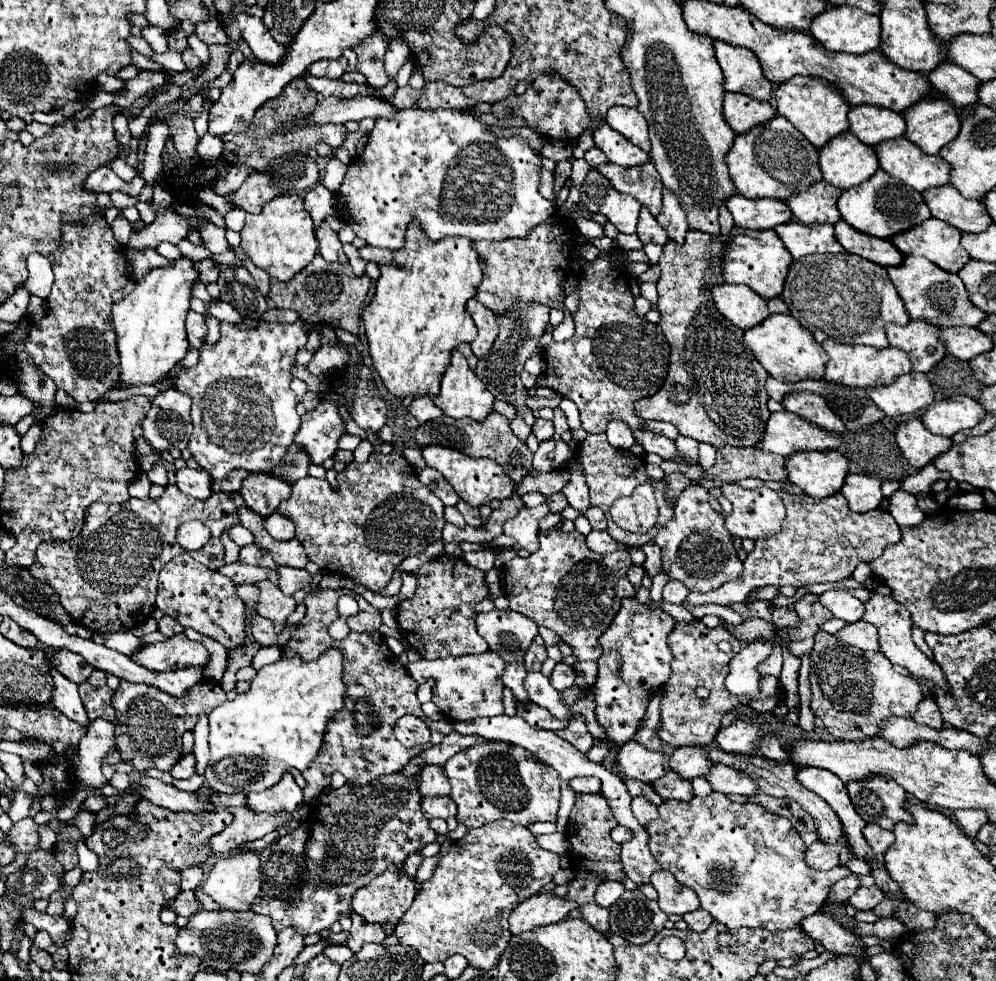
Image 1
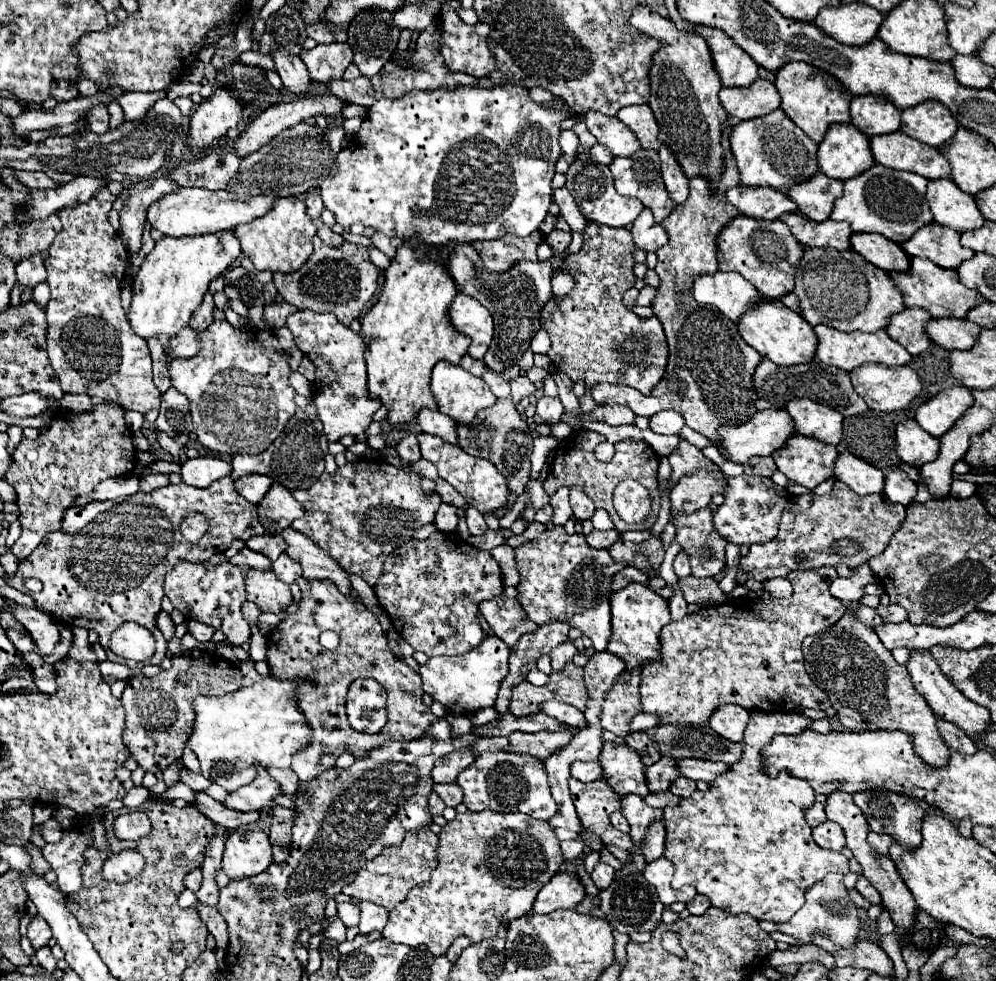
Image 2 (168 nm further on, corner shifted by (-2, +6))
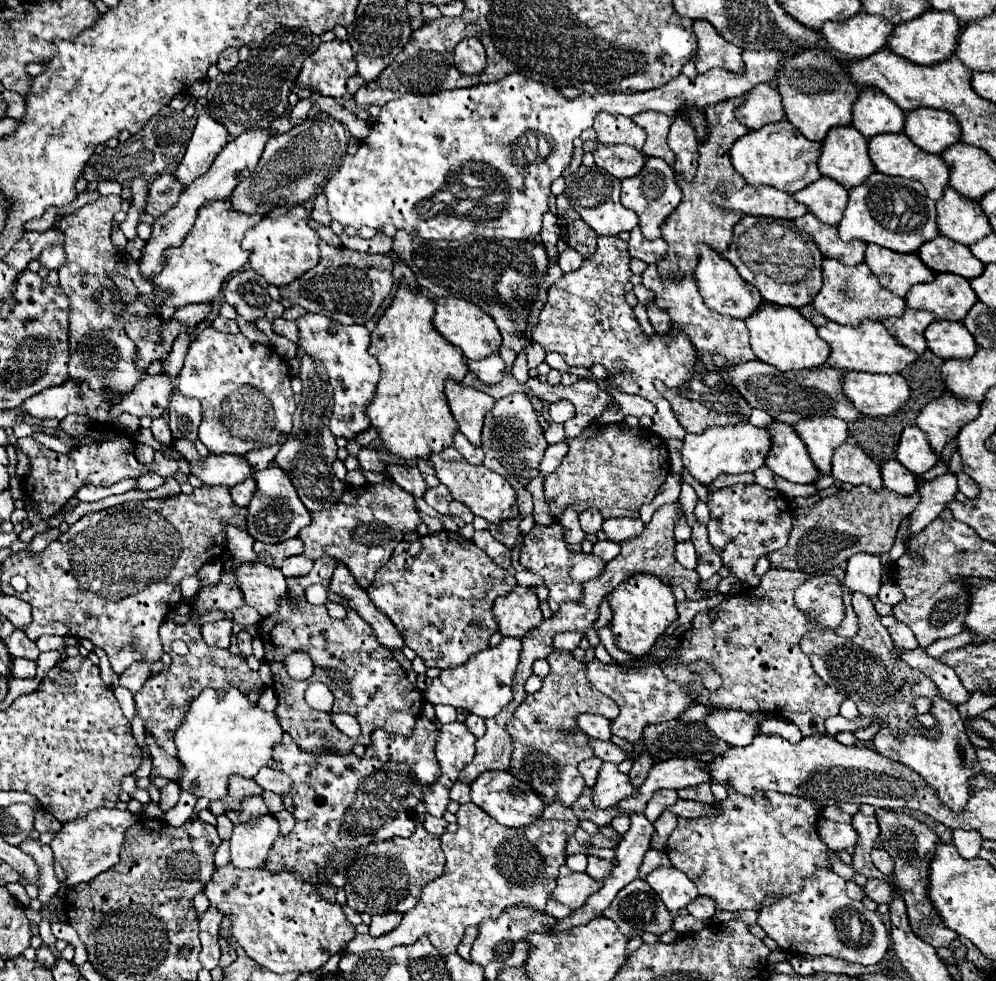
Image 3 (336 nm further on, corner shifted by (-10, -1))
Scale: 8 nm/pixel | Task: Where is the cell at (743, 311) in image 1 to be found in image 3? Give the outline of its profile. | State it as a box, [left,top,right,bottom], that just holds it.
[695,244,761,320]

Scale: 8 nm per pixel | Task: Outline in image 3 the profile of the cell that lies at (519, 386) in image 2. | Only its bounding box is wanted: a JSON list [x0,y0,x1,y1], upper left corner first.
[511,352,529,382]

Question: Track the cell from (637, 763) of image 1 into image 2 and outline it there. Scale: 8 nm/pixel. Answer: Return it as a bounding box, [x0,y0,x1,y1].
[599,743,649,795]

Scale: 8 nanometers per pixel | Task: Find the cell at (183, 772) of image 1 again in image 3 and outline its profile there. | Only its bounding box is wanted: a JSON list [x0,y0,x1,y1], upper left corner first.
[159,782,179,812]

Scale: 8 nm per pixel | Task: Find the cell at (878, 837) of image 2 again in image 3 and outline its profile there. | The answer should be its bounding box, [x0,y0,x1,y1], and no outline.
[871,850,893,876]

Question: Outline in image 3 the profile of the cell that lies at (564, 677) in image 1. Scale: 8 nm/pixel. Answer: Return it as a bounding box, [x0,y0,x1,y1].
[553,630,585,652]

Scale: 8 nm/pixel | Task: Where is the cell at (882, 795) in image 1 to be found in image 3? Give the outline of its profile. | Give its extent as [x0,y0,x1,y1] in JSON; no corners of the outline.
[877,810,959,948]

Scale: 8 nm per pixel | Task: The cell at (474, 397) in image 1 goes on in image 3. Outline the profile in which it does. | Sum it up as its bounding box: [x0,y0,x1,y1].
[445,380,493,446]

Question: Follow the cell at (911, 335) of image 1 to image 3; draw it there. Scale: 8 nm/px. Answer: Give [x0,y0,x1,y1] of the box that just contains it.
[883,306,935,354]

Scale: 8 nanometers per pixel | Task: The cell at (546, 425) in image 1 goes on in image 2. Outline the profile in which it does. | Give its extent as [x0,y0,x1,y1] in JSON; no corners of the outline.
[537,397,563,425]

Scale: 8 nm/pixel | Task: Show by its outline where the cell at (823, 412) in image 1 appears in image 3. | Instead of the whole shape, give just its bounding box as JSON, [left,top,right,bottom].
[795,416,847,474]

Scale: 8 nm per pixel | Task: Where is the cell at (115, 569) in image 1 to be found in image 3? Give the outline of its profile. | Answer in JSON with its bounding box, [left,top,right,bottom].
[1,486,245,674]

